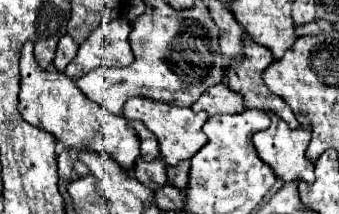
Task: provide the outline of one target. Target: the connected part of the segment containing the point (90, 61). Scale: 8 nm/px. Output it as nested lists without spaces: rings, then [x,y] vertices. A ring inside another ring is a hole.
[[[112,20],[96,28],[90,38],[78,48],[76,58],[66,66],[64,74],[76,80],[98,66],[130,66],[134,62],[134,56],[128,46],[128,34],[128,20]]]

